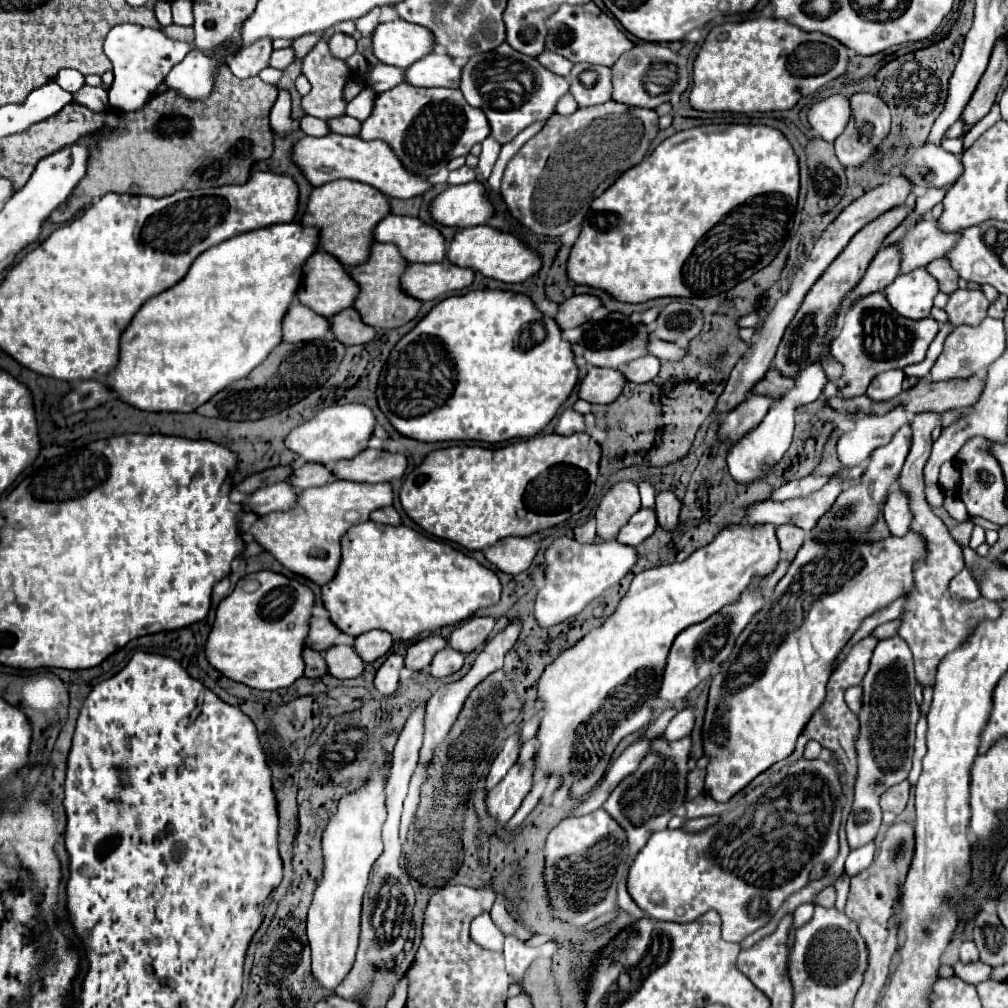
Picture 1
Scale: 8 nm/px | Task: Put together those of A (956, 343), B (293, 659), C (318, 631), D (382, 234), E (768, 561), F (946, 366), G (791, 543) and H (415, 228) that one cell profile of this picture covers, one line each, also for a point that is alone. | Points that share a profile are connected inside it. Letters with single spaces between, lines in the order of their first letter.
A F
B
C
D H
E
G

